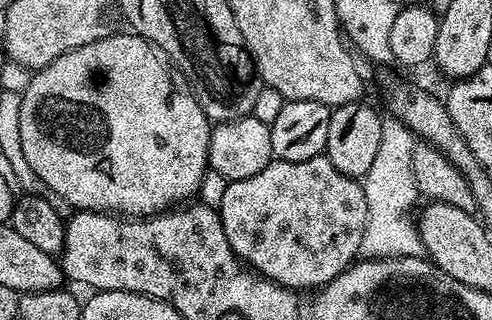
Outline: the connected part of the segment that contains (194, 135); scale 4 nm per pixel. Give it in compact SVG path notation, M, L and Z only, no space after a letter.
M113 31L107 37L98 39L94 43L86 43L86 47L78 47L74 51L66 51L66 55L58 55L54 63L44 69L35 70L28 81L28 86L22 89L22 151L30 162L34 175L44 184L49 194L57 193L64 201L69 201L76 211L107 211L113 215L127 215L132 219L143 219L153 213L163 213L181 203L187 202L200 189L204 181L204 172L209 172L208 148L213 126L208 116L202 111L195 97L187 92L172 93L172 77L168 74L169 66L152 42L141 37L135 31L119 33Z

